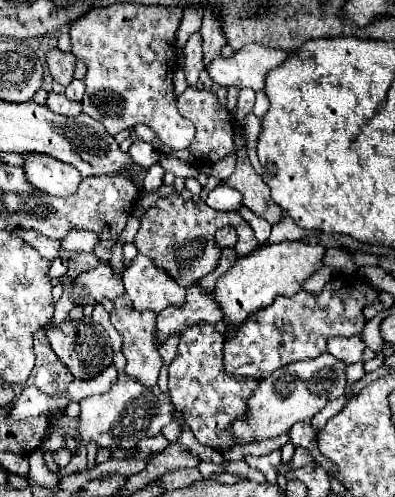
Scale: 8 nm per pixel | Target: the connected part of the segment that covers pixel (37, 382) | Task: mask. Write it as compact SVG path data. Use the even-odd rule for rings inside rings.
M44 329L34 333L34 353L36 365L26 385L34 385L42 391L62 391L62 385L70 385L74 381L70 371L64 367L64 363L60 363L60 359L56 359L56 353L50 349Z

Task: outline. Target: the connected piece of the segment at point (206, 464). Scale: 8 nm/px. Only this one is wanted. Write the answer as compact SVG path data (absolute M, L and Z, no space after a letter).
M202 461L200 465L198 465L198 469L200 469L200 473L208 479L208 477L214 477L214 475L218 475L218 473L226 473L226 469L222 467L222 465L214 465L214 463L210 463L210 461Z

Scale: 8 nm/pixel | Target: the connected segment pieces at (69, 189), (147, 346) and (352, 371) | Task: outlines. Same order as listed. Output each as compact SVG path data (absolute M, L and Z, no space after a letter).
M24 155L24 159L24 173L36 189L54 197L68 197L76 193L82 177L78 177L80 173L74 167L48 155Z
M116 307L112 311L112 317L110 317L112 325L116 327L116 331L122 335L124 339L124 345L122 345L122 353L124 357L128 359L128 365L126 365L126 375L128 377L134 377L136 381L140 381L144 387L154 387L156 381L158 381L158 371L162 367L162 357L156 349L156 343L154 343L154 331L156 331L156 313L150 313L150 311L144 311L144 313L138 313L134 307Z
M359 361L358 363L354 363L347 367L346 376L348 385L351 385L363 378L363 376L365 375L363 366L364 362Z

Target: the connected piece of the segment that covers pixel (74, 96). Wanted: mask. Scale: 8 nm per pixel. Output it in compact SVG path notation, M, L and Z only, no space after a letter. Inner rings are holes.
M74 79L74 81L66 87L66 97L68 97L70 101L82 101L82 97L84 97L84 83L78 81L78 79Z

